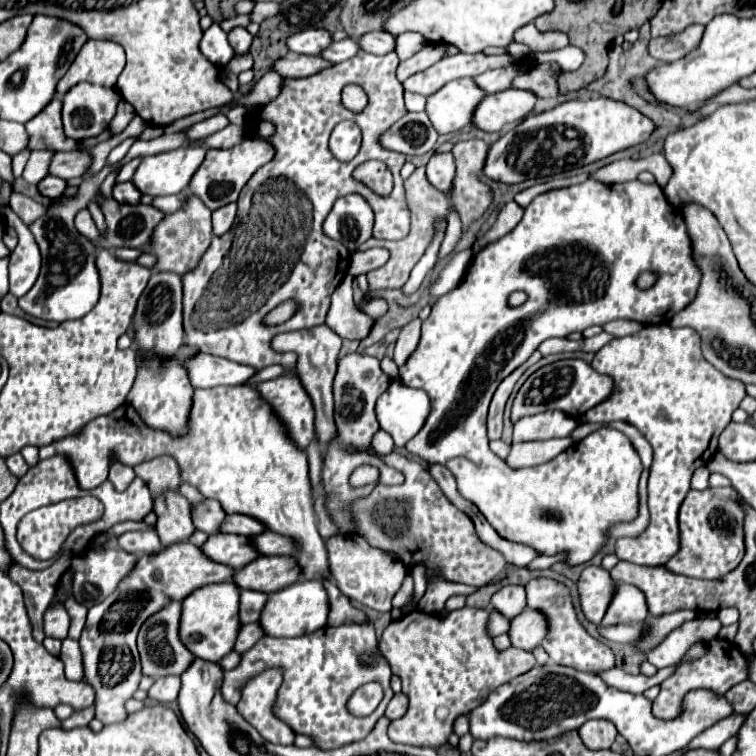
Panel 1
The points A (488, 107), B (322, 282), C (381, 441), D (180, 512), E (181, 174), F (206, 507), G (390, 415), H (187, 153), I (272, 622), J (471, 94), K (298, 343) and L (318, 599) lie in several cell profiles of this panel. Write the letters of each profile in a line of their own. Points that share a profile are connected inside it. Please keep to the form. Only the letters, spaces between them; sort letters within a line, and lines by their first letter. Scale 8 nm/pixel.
A
B
C
D
E H
F
G
I L
J
K

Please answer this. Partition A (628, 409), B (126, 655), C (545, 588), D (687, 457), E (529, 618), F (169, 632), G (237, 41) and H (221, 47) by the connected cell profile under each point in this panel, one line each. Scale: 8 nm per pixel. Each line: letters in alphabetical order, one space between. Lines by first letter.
A D
B
C
E
F
G
H

